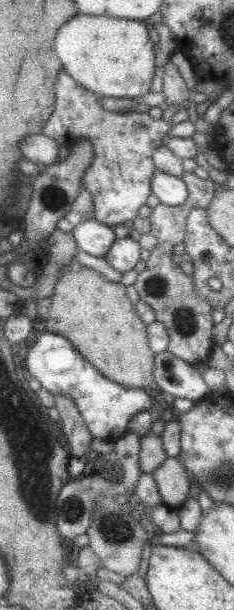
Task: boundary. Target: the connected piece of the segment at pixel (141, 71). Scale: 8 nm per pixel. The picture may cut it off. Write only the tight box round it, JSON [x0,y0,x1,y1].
[56,16,155,99]

